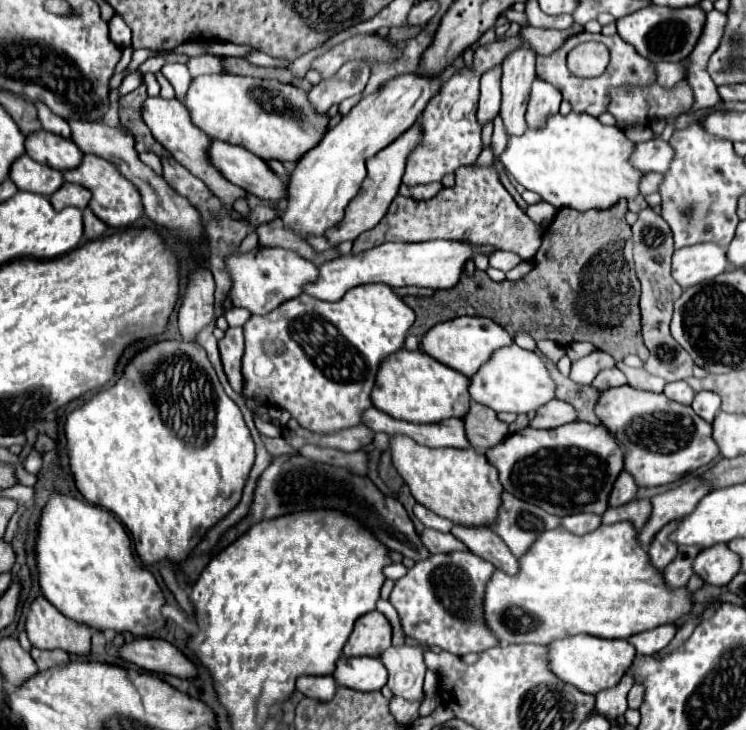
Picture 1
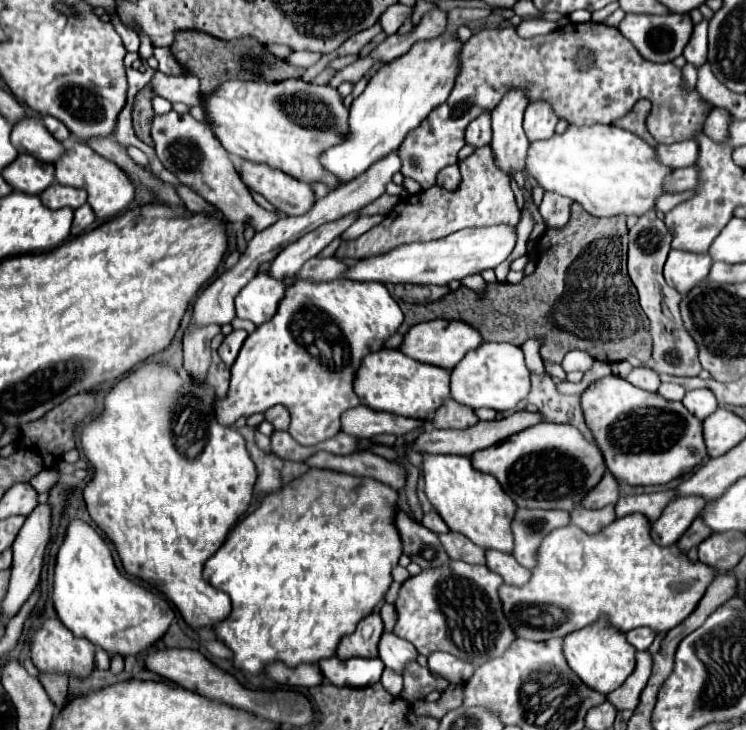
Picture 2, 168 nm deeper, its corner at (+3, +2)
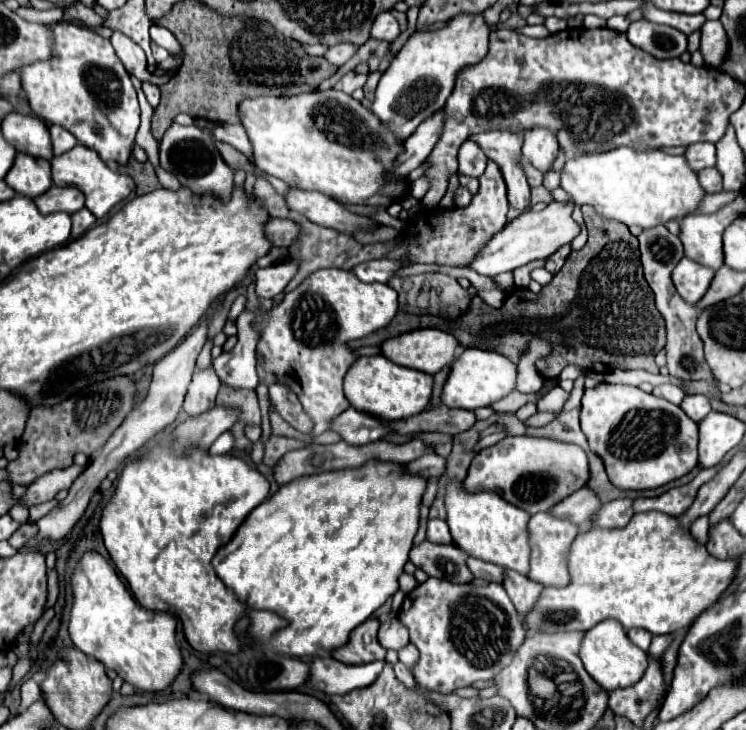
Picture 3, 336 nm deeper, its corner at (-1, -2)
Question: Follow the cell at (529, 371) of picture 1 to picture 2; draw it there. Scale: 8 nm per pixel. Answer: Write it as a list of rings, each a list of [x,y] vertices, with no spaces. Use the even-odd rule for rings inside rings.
[[[482,343],[482,347],[476,347],[474,351],[468,351],[464,359],[450,371],[450,397],[466,407],[478,409],[478,407],[490,407],[496,411],[508,411],[518,401],[522,401],[530,391],[530,371],[524,365],[522,349],[512,343]]]

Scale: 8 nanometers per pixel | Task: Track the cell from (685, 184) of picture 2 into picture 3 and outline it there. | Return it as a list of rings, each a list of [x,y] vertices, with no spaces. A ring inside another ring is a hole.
[[[716,167],[698,171],[698,181],[700,181],[700,185],[702,185],[702,189],[706,193],[718,193],[718,191],[722,191],[722,177],[720,177]]]

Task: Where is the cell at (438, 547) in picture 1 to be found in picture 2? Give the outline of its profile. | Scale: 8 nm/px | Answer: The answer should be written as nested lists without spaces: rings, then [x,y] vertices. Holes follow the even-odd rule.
[[[446,533],[446,535],[438,535],[446,553],[450,555],[450,559],[462,559],[466,563],[474,563],[474,565],[484,565],[486,563],[486,551],[482,547],[476,547],[470,539],[466,539],[460,533]]]

